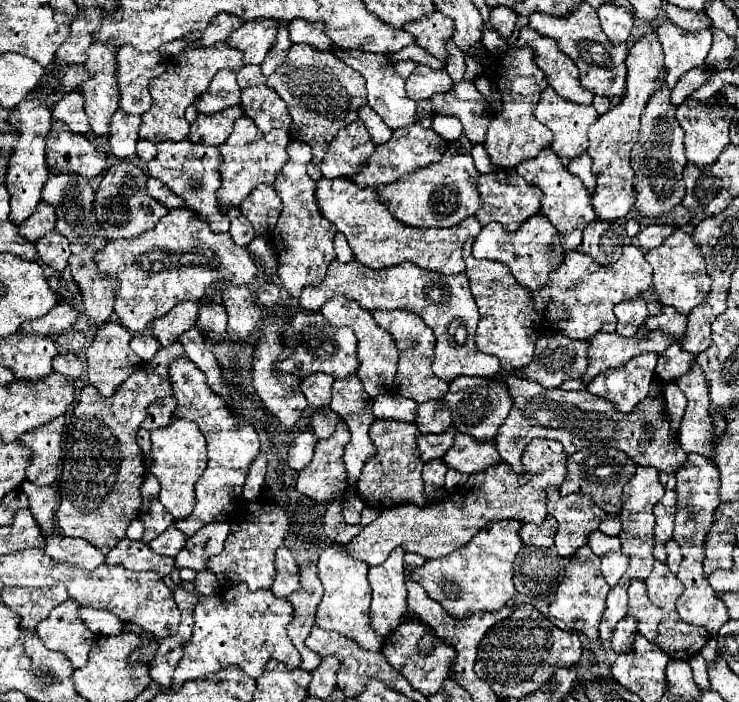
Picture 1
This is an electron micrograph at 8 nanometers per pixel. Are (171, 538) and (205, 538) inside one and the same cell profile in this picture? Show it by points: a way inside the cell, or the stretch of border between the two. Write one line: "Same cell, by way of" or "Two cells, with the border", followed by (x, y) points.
Two cells, with the border (175, 558), (178, 556), (178, 553), (180, 553), (180, 551), (184, 548), (184, 545), (186, 544), (188, 537)

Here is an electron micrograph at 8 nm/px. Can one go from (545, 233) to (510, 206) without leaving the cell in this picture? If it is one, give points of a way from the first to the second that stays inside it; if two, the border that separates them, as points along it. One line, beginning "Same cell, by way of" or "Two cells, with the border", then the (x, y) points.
Two cells, with the border (483, 226), (496, 222), (502, 225), (504, 231), (514, 232), (520, 228), (520, 225), (524, 224), (524, 221), (540, 212)

